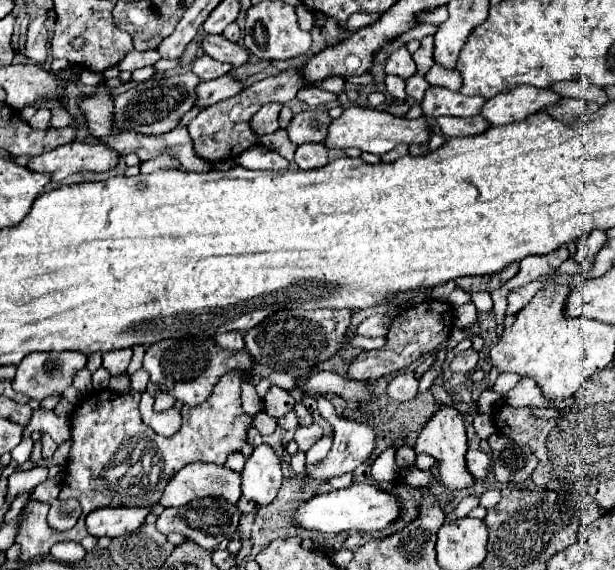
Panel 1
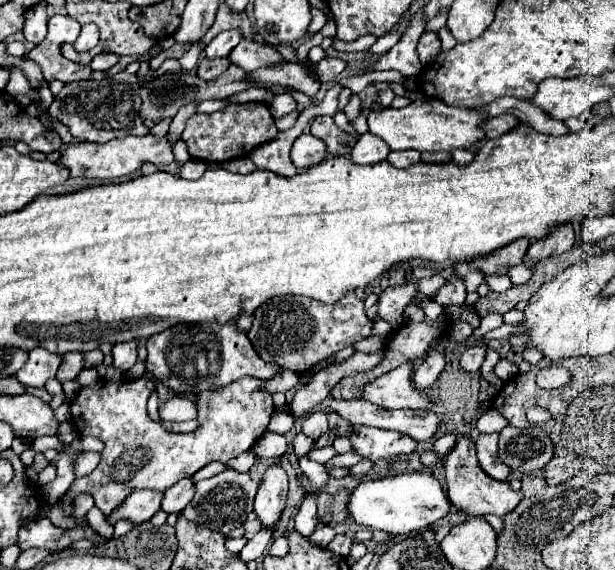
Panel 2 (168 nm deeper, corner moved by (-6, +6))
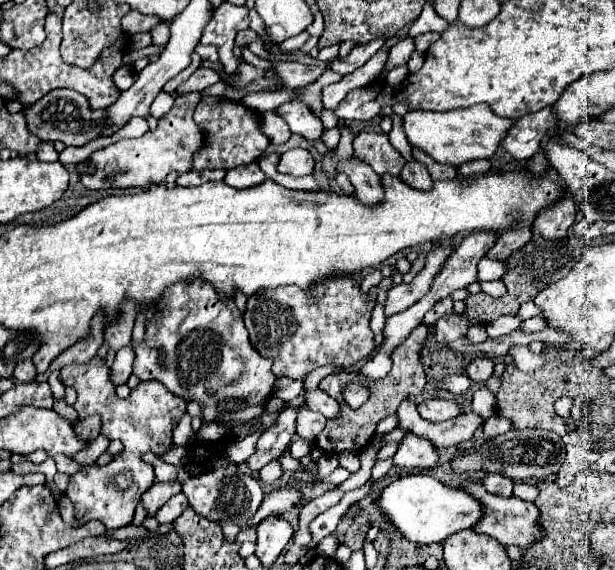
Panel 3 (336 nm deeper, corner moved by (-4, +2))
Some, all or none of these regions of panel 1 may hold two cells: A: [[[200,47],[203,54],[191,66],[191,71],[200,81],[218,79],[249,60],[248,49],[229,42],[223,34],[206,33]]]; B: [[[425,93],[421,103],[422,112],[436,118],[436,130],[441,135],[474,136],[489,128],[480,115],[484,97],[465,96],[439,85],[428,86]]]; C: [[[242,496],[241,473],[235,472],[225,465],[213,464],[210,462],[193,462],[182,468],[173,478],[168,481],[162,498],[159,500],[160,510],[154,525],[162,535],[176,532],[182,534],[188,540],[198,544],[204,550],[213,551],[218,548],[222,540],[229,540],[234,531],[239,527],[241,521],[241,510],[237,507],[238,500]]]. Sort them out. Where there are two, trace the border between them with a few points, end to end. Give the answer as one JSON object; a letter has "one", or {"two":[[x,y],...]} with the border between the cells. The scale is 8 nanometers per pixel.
{"A":{"two":[[202,54],[210,55],[219,61],[229,62],[235,67]]},"B":{"two":[[479,115],[439,115],[436,118]]},"C":{"two":[[236,506],[222,498],[206,496],[191,499],[184,505],[169,505],[160,508]]}}

